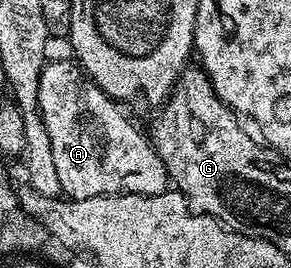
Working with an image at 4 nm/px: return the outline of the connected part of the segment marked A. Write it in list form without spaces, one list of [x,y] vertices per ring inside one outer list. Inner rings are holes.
[[[56,59],[48,61],[41,69],[40,84],[38,85],[38,105],[41,111],[42,121],[45,123],[46,133],[50,137],[50,146],[53,149],[54,164],[58,171],[58,180],[61,182],[61,189],[69,200],[89,199],[90,197],[98,197],[99,195],[160,195],[163,191],[169,190],[170,180],[168,170],[164,168],[164,163],[160,159],[155,147],[152,146],[149,136],[144,135],[123,115],[121,104],[117,100],[111,99],[101,87],[97,87],[91,82],[83,70],[75,62],[67,63],[64,59]]]

